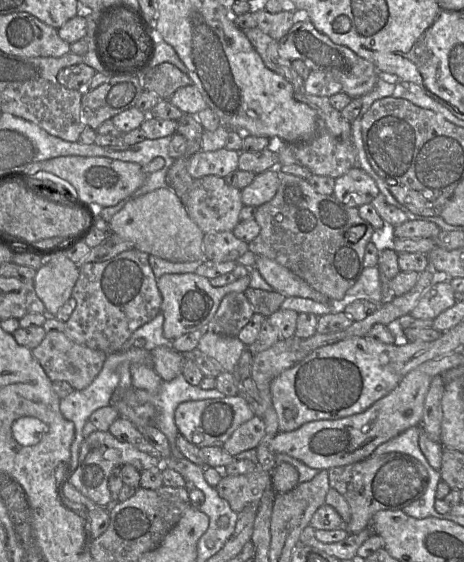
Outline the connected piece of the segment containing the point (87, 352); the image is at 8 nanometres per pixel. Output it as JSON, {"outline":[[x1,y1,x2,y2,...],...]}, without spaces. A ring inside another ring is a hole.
{"outline":[[61,331,47,332,43,341,32,350,32,354,52,382,68,382,74,390,82,390,88,387,101,371,108,356,103,351,73,342]]}

